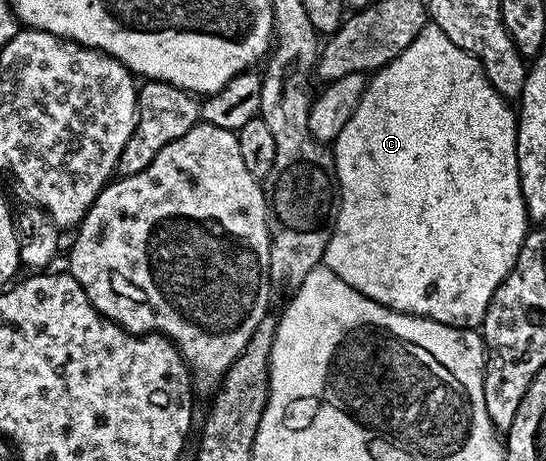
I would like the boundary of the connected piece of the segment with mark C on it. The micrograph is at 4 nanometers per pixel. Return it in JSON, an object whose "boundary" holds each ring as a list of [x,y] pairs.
{"boundary":[[[425,25],[422,33],[418,33],[418,37],[414,37],[414,41],[410,41],[410,45],[406,45],[406,49],[402,49],[402,53],[398,57],[394,57],[394,61],[390,61],[385,67],[380,68],[367,80],[364,95],[360,98],[360,104],[354,109],[354,113],[350,117],[350,121],[346,121],[346,125],[340,130],[340,135],[334,140],[334,158],[336,160],[336,181],[338,184],[338,210],[336,212],[336,228],[332,230],[332,236],[328,242],[328,248],[324,254],[324,263],[338,277],[342,277],[342,281],[346,281],[346,285],[350,285],[354,289],[358,289],[358,293],[362,293],[366,297],[370,297],[374,301],[378,301],[382,305],[386,305],[395,311],[401,311],[407,315],[417,315],[418,317],[426,317],[438,321],[442,325],[454,325],[455,327],[479,328],[483,324],[486,317],[486,309],[488,302],[494,297],[494,293],[498,289],[498,285],[502,285],[502,281],[510,273],[510,269],[516,263],[518,253],[524,244],[524,236],[530,230],[530,220],[528,210],[524,208],[524,198],[522,197],[522,185],[520,184],[520,174],[518,173],[518,145],[516,144],[516,124],[518,115],[515,110],[510,108],[509,100],[503,95],[499,95],[492,85],[486,73],[482,69],[482,65],[473,55],[466,53],[462,49],[458,49],[458,45],[454,45],[454,41],[450,41],[450,37],[446,37],[446,33],[442,33],[442,29],[438,29],[435,25]]]}

